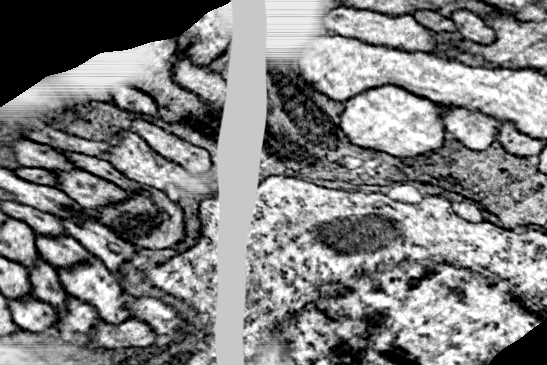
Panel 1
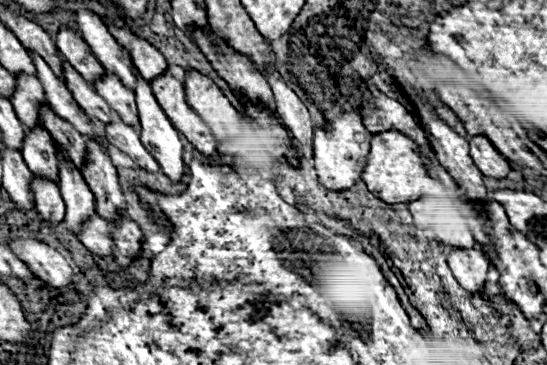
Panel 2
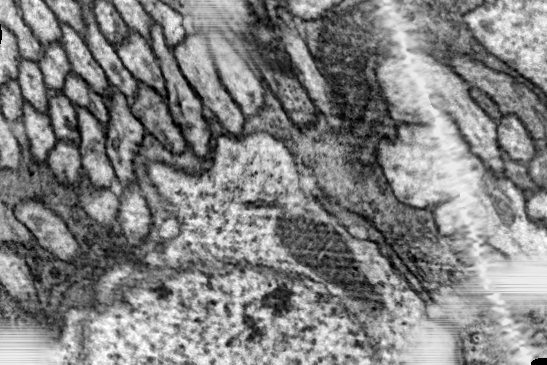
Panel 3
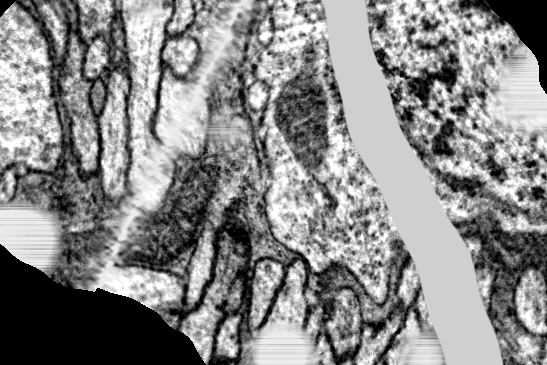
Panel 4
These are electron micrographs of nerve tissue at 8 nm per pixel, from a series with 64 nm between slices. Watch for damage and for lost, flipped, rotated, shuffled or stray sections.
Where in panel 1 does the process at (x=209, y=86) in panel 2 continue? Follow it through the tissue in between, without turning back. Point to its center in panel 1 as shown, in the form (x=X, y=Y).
(x=195, y=160)

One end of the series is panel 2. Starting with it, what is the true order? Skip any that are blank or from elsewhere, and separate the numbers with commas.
2, 3, 4, 1

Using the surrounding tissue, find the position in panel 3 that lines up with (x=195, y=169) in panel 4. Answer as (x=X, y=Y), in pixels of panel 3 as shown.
(x=366, y=121)

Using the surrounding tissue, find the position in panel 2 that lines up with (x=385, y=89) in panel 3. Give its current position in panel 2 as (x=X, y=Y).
(x=349, y=94)

